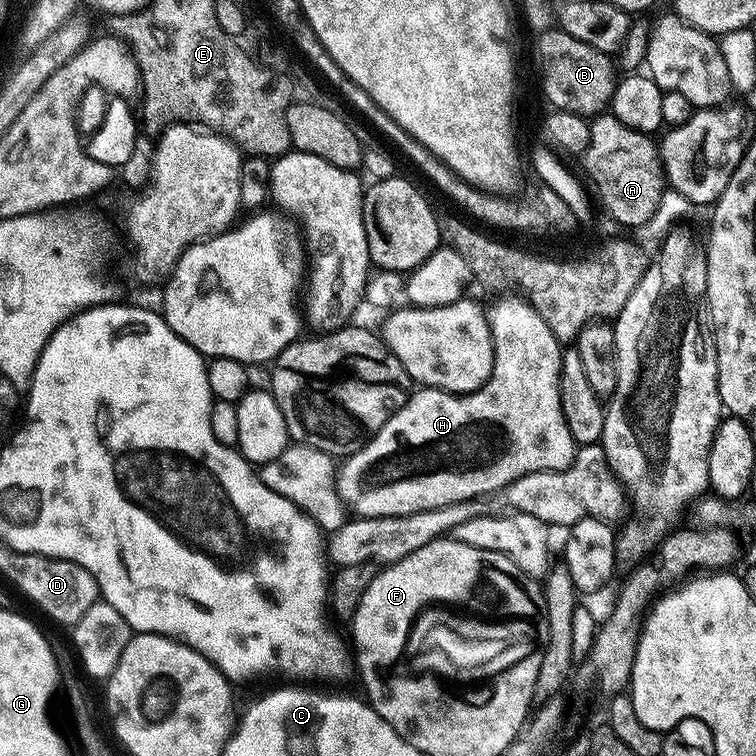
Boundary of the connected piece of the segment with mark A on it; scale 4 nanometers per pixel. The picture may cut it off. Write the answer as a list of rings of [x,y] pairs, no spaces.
[[[600,114],[590,123],[590,146],[586,146],[582,157],[584,172],[592,179],[600,204],[620,224],[628,228],[640,228],[660,210],[660,199],[666,194],[664,168],[660,165],[660,152],[655,139],[647,132],[630,130],[623,122],[611,114]]]

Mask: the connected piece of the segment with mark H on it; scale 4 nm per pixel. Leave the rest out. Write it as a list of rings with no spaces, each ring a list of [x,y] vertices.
[[[519,295],[516,296],[504,296],[492,309],[490,307],[487,309],[488,325],[492,331],[492,341],[494,342],[494,366],[490,378],[478,391],[453,394],[425,387],[413,391],[406,406],[402,406],[402,410],[395,412],[386,422],[386,426],[382,426],[382,430],[378,430],[358,451],[352,453],[339,465],[336,474],[336,493],[349,513],[355,514],[357,517],[378,518],[379,516],[405,516],[422,510],[434,510],[438,506],[450,506],[454,502],[488,498],[491,492],[499,493],[518,478],[531,472],[560,472],[563,468],[571,466],[572,459],[576,457],[578,445],[574,442],[574,438],[570,434],[570,426],[566,426],[566,418],[562,414],[562,402],[560,401],[562,344],[539,316],[538,310],[532,308],[528,300]]]

